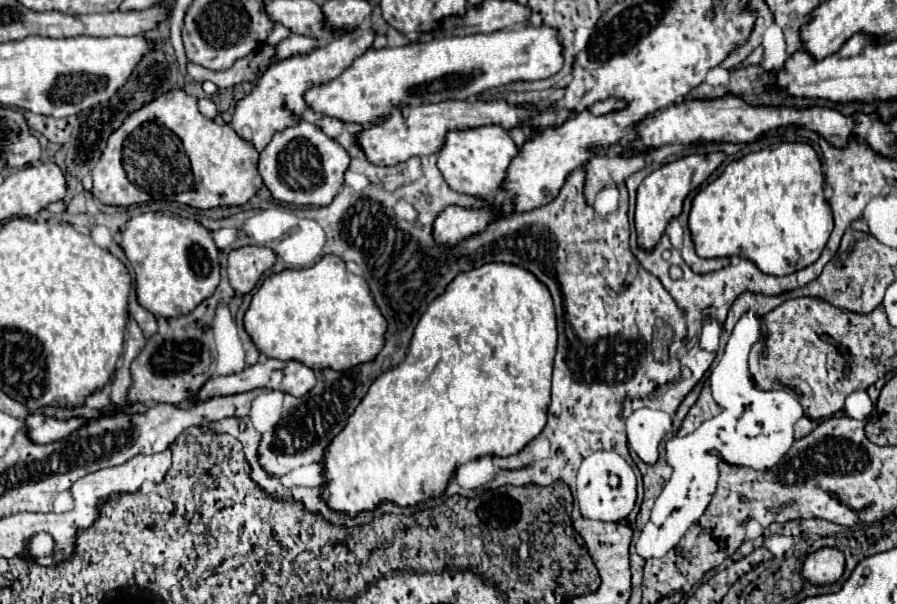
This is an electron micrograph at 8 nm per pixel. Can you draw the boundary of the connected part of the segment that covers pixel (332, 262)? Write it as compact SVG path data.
M323 256L317 264L309 266L309 268L301 268L301 270L283 270L279 274L271 274L263 280L261 288L253 294L253 300L251 300L251 306L245 314L245 330L249 332L249 336L253 338L255 346L259 348L259 352L267 354L269 358L277 358L277 360L299 360L303 362L305 366L309 366L311 370L323 370L323 368L331 368L331 370L337 370L337 372L343 372L343 370L349 370L349 368L355 368L359 364L365 364L365 362L371 362L379 356L379 352L383 350L385 346L385 332L387 332L387 318L383 316L381 308L375 304L373 296L371 296L371 290L367 286L367 280L363 276L357 276L357 274L351 274L347 268L345 268L345 262L339 258L339 256Z

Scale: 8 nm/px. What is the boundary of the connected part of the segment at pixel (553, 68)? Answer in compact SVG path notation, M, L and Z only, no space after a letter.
M519 26L485 36L431 38L401 48L371 48L359 56L341 76L311 86L305 92L307 106L323 116L353 124L381 124L393 108L465 100L489 88L515 80L543 80L563 68L563 42L549 26Z

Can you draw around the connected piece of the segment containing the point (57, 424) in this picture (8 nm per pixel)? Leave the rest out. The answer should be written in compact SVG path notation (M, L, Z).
M29 414L25 418L25 428L27 428L27 438L35 444L49 444L53 440L61 440L69 436L69 432L77 430L83 424L83 420L73 418L73 420L55 420L43 414Z

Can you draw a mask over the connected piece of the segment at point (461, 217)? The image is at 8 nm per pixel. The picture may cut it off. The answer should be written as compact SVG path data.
M447 208L433 226L433 236L437 242L457 244L457 240L463 240L465 236L471 236L473 232L485 230L485 226L493 220L493 212L473 212L465 208Z

